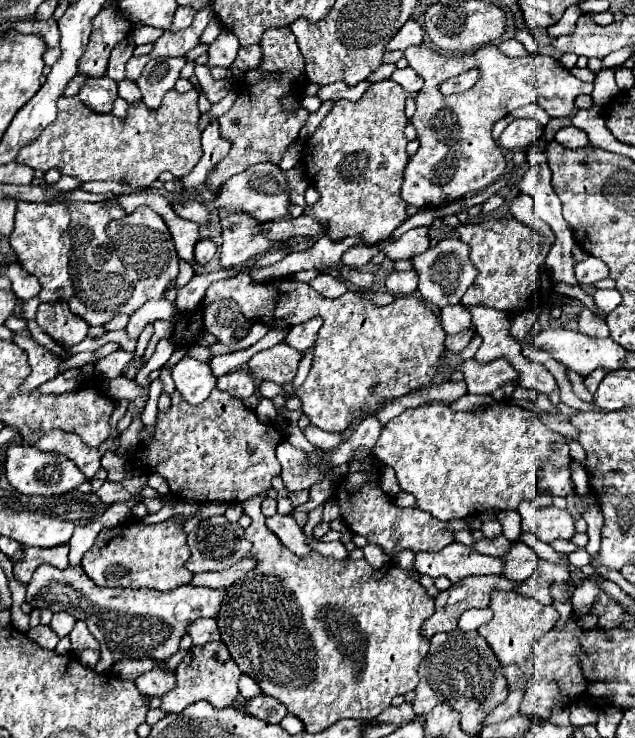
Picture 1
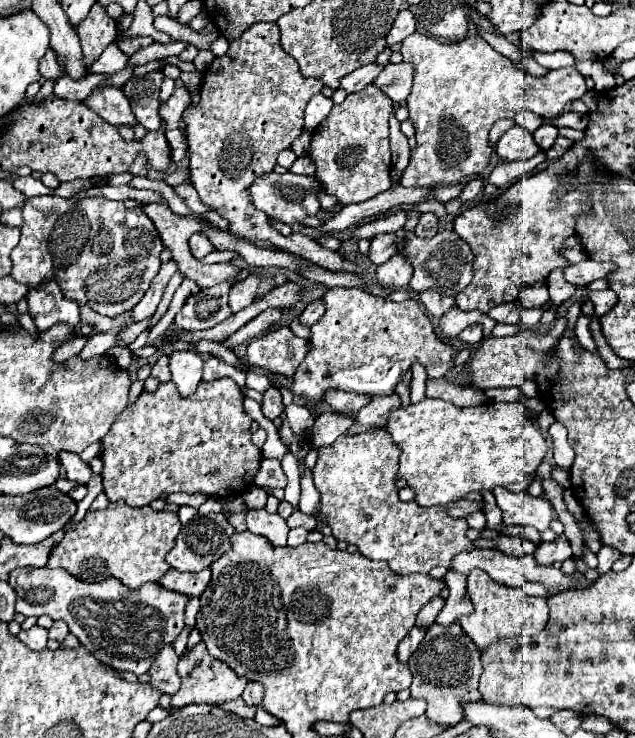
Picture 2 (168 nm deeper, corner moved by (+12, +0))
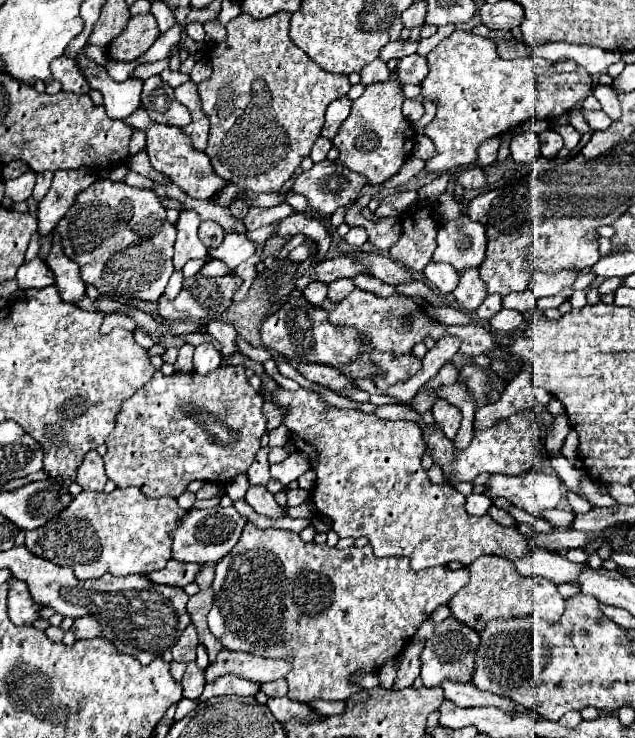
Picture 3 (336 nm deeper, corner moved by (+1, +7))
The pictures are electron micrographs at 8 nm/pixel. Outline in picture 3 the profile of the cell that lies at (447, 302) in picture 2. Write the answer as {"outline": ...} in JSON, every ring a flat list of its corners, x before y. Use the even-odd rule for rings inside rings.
{"outline":[[431,261,425,267,425,277,427,281,441,293,441,295,449,295,457,283,459,283,459,273,455,273,455,269,451,269,451,265,447,263,435,263]]}

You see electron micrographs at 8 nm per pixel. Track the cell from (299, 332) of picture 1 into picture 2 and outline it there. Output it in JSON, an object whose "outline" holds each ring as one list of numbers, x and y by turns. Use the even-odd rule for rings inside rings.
{"outline":[[314,300,314,302,308,304,306,310,298,316,298,320,300,320,302,326,312,326,312,324,316,324,316,322,320,320,322,314,324,314,324,304,322,304,320,300]]}

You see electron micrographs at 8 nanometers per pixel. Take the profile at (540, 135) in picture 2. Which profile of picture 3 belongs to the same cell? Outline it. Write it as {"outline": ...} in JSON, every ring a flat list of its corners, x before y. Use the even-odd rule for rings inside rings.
{"outline":[[545,131,539,135,539,141,541,141,541,151,543,151,543,157,545,159,553,159,557,157,557,153,563,149,563,139,559,133,555,131]]}

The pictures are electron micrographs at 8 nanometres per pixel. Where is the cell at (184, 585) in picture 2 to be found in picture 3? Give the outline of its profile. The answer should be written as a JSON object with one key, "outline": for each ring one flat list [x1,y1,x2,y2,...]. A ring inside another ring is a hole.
{"outline":[[171,559,171,561,161,569,161,571,147,573,147,579,151,579,153,583,185,587,187,583,193,583,193,581,195,581,197,571,199,571,199,565,179,563,179,561,175,561,175,559]]}

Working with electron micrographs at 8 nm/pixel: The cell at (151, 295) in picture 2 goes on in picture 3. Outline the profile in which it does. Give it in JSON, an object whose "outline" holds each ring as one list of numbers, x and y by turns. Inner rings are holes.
{"outline":[[191,209,179,211,179,219,175,223,177,241,175,241,175,255,173,255,173,265,177,271,183,269,183,265,189,259,201,259,207,255,207,247,197,237,199,223,201,223,201,219,195,211,191,211]]}

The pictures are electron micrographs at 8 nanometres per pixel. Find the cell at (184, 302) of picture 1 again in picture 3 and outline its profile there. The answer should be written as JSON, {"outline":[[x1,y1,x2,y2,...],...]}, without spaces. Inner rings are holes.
{"outline":[[211,259,203,269,201,269,201,273,203,275,207,275,207,277,219,277,219,275,227,275,231,269,223,263,223,261,219,261,219,259]]}

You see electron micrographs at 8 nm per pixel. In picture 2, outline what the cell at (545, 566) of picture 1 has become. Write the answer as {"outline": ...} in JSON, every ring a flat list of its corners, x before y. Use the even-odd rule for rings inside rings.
{"outline":[[560,534,554,542,542,542,536,548,534,558,538,564,544,564,544,566,554,566,556,562,564,562,564,560,572,558,572,548,570,548,568,538,564,534]]}

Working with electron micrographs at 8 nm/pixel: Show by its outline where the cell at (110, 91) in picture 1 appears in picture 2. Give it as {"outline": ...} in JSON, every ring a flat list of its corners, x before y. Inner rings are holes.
{"outline":[[114,86,96,88,84,100,84,104,88,108,92,108,100,118,104,118,112,126,120,126,120,124,134,126,136,124,136,118,130,110,128,98,124,96,124,92,120,88,114,88]]}

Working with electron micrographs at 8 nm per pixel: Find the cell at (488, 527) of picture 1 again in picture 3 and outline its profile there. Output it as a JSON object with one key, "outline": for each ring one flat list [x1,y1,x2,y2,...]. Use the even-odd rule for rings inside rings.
{"outline":[[471,493,465,503,465,511,469,515,485,515,489,507,491,507,491,499,487,495,477,495,477,493]]}

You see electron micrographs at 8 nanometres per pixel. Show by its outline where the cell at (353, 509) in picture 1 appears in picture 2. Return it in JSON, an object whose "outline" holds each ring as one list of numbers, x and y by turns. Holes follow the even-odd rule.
{"outline":[[368,430,368,432,362,432,362,434,354,434,354,436,340,436,332,446,324,446,318,450,318,462,316,466,312,468,312,474,314,474,314,486,316,490,320,492,320,514,326,518,328,526,332,528,332,536,336,540,346,540,348,544,356,544,358,546,358,552,364,554,366,558,370,560,386,560,390,564,390,568,396,572,396,574,412,574,412,572,422,572,422,574,428,574,434,566,444,566,448,568,450,566,450,560,454,558,454,554,462,552,462,550,472,550,472,542,466,538,466,530,468,530,468,524,466,520,458,520,458,518,450,518,444,510,444,506,432,506,432,508,422,508,418,506,416,502,400,502,398,500,398,488,394,486,396,482,396,472,398,472,398,456,400,456,400,448,392,442,390,434,386,430]]}

